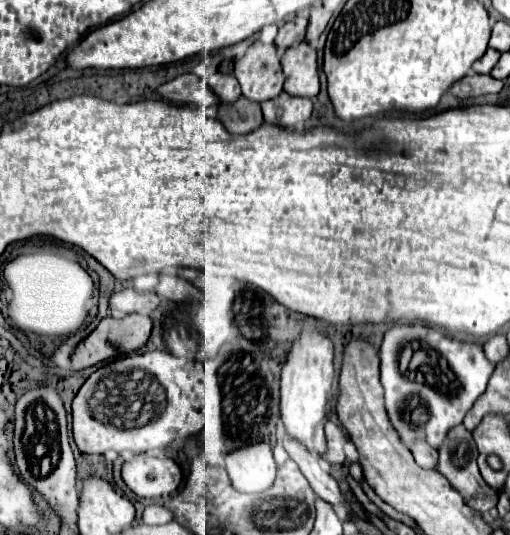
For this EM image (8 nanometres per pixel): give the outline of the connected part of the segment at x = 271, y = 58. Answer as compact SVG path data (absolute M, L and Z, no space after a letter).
M256 41L242 59L234 65L234 77L242 87L242 95L248 101L264 103L276 99L282 93L284 75L280 57L274 45Z

